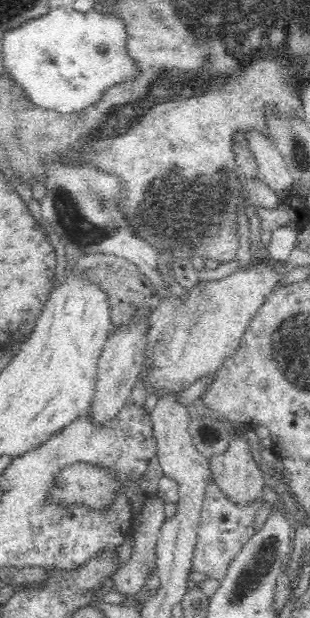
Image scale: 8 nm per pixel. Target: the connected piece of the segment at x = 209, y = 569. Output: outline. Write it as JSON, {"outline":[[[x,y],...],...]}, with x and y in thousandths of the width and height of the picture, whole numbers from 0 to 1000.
{"outline":[[[694,775],[658,799],[639,867],[623,892],[619,924],[655,927],[674,935],[713,940],[735,926],[735,917],[777,887],[829,862],[816,850],[826,828],[855,809],[823,807],[803,817],[758,817],[713,790],[700,790]]]}

